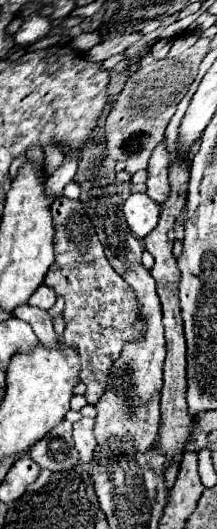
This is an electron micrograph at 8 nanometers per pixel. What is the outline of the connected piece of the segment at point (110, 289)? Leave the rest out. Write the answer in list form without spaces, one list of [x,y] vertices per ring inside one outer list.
[[[59,197],[53,203],[51,213],[55,221],[55,263],[45,277],[45,285],[65,297],[63,317],[67,327],[63,343],[77,347],[81,357],[81,381],[87,385],[85,399],[89,405],[95,405],[107,389],[111,367],[115,359],[119,359],[125,343],[143,339],[145,321],[139,313],[133,289],[105,259],[103,245],[99,243],[81,201]]]

